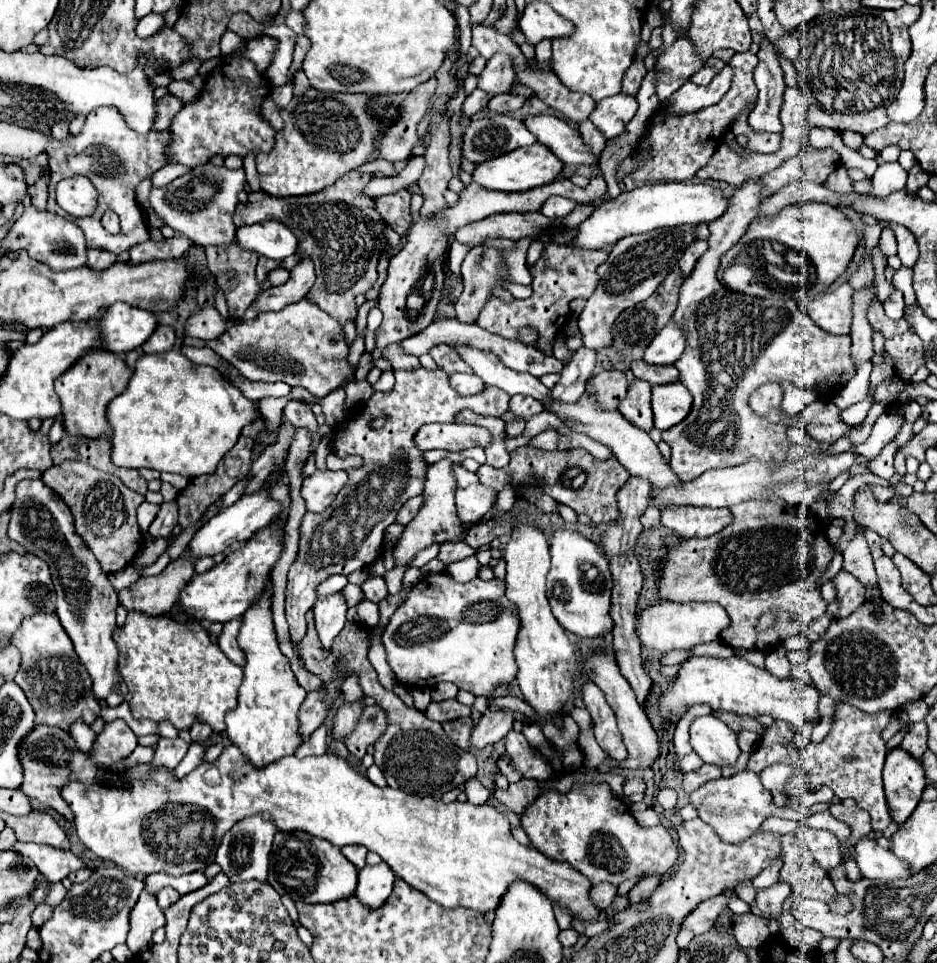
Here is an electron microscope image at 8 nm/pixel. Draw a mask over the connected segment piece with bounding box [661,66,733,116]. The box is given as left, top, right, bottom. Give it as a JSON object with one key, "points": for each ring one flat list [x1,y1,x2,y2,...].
{"points":[[725,66,719,76,711,80,709,86,697,86,693,82,685,82,673,96,669,96,661,106,667,106,667,110,675,112,675,116,683,116,689,112,697,112,701,108,707,108,711,104,717,104,719,98,729,90,731,84,731,74,733,70]]}

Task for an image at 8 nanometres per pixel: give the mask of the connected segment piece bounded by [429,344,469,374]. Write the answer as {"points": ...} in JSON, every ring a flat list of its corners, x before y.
{"points":[[447,344,433,346,433,350,429,350,429,354,437,362,437,366,445,368,449,374,453,374,455,368,469,368,469,366,465,366,465,362,461,362,461,358,457,358,457,354]]}

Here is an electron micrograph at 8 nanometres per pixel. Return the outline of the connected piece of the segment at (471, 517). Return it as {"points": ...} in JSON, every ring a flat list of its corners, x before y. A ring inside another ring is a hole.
{"points":[[459,464,453,466,453,474,457,480,455,506,459,518,465,523,480,519,492,508,497,492,491,486,483,486,477,474,467,472]]}

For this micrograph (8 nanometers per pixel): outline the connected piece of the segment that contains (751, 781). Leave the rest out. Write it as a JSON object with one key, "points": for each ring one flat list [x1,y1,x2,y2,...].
{"points":[[739,772,731,778,719,778,713,782,707,782,705,786,697,788,691,794,691,804,697,808,699,818,703,822,707,822,709,826,713,826,717,830,717,834,721,836,721,840,725,842,743,842,745,838,751,838,757,828,761,826,763,820,767,820,769,816,781,816,781,818,805,818,807,816,807,808,791,808,791,806,775,806,773,796,769,790,763,788,761,780,757,774,753,772]]}

